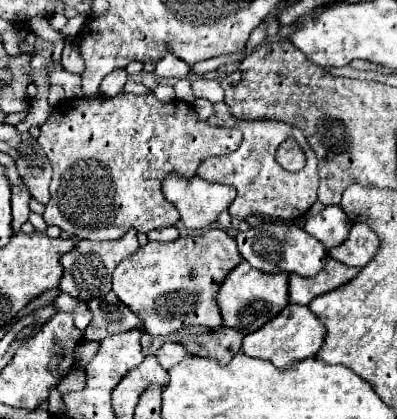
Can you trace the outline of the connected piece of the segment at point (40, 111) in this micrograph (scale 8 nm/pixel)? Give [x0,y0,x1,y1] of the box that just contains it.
[16,87,52,133]

